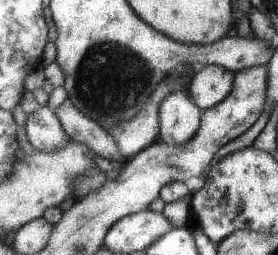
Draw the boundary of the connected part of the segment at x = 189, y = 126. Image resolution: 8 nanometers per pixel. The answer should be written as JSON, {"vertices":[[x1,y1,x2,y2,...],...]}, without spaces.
{"vertices":[[188,89,170,92,159,105,160,140,173,144,185,143,200,128,203,110,193,101]]}

